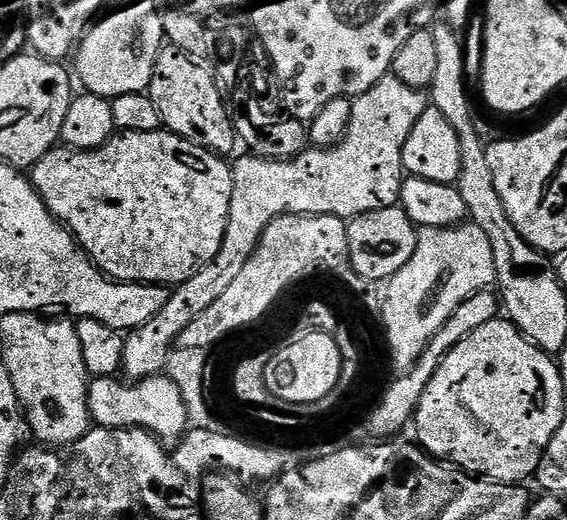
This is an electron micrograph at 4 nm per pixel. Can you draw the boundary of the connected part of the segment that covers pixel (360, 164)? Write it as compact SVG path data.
M391 72L382 76L374 88L362 92L352 99L352 111L350 112L350 128L346 128L346 136L337 146L331 146L328 150L319 148L307 148L294 158L286 158L280 161L276 158L262 158L249 156L240 158L232 166L232 195L230 196L230 216L226 236L222 236L222 248L218 248L218 256L202 268L190 280L179 283L169 293L166 304L156 315L150 316L146 324L142 324L136 330L127 331L124 340L124 364L123 373L129 379L139 380L151 378L153 374L159 374L165 369L168 355L177 345L180 334L190 328L190 324L214 300L218 300L234 284L246 268L246 260L256 250L260 238L264 235L264 229L276 218L284 214L329 214L345 220L356 218L366 212L374 212L378 208L390 208L397 205L400 200L400 189L406 177L404 161L402 160L402 148L406 148L406 140L418 124L418 116L430 109L430 98L425 91L410 88L410 84L402 84L398 76Z

